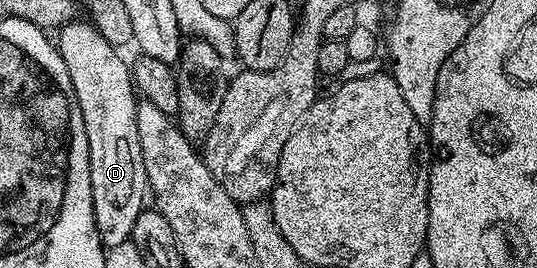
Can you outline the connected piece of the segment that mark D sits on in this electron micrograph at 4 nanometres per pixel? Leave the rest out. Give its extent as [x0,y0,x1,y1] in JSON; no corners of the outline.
[58,20,149,249]

